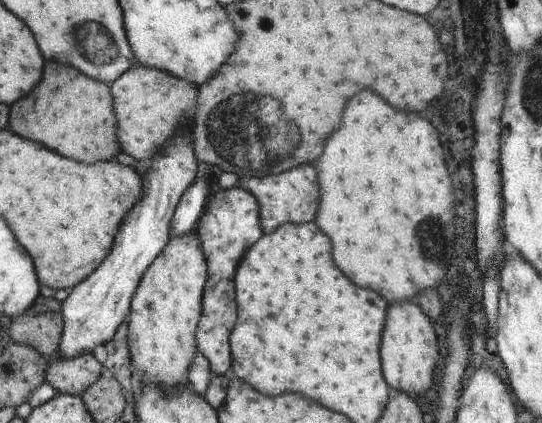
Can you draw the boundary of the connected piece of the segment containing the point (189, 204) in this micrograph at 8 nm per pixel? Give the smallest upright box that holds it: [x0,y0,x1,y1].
[171,178,209,237]

